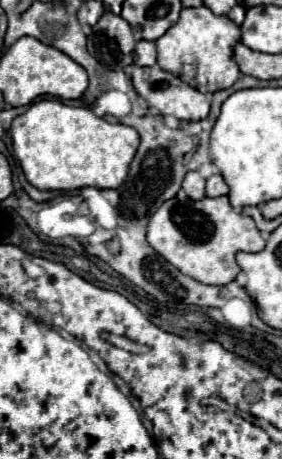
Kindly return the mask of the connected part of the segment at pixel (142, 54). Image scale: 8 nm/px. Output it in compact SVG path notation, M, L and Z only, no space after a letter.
M139 41L135 47L135 65L155 65L157 61L157 51L155 51L155 43L153 41Z

